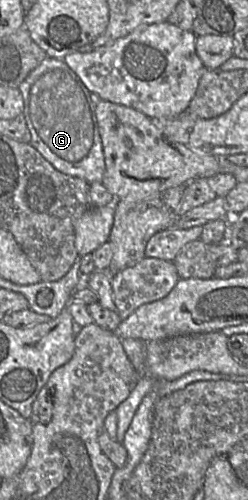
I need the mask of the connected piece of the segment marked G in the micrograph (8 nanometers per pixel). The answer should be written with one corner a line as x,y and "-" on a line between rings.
51,57
44,59
18,89
24,101
23,117
31,134
29,144
61,173
80,178
89,184
101,183
105,172
105,159
96,118
99,98
86,88
65,62

